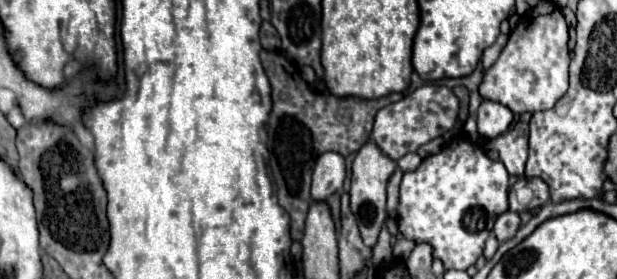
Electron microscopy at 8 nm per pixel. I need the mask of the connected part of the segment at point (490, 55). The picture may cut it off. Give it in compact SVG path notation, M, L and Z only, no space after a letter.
M500 33L498 40L490 48L484 50L484 56L482 56L482 72L486 72L496 62L496 58L500 56L500 52L502 52L502 48L504 48L507 41L508 35Z

